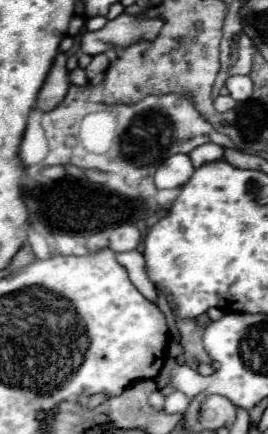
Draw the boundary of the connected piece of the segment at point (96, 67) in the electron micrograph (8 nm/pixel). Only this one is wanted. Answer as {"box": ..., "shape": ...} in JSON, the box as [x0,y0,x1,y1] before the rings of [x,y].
{"box":[86,53,110,77],"shape":[[[100,53],[100,55],[92,57],[92,63],[86,67],[86,75],[92,77],[92,75],[96,75],[96,73],[104,73],[104,71],[108,69],[108,65],[110,65],[108,57],[106,57],[104,53]]]}

